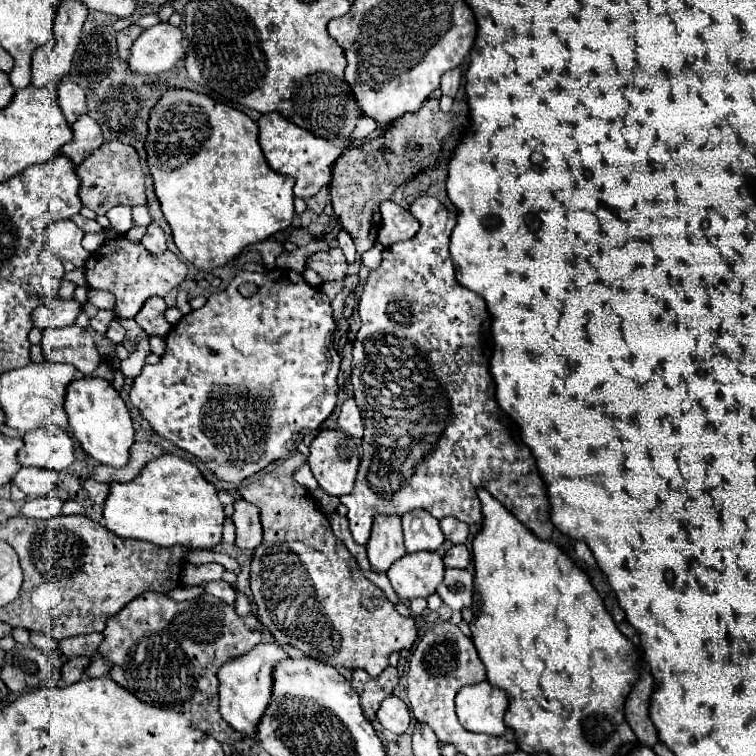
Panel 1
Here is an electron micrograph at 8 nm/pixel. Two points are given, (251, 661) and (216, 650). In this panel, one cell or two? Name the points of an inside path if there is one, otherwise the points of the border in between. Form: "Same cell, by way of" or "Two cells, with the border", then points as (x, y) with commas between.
Two cells, with the border (245, 735), (234, 730), (221, 715), (217, 671), (229, 659), (244, 655), (247, 651), (253, 649), (255, 645), (265, 640)

